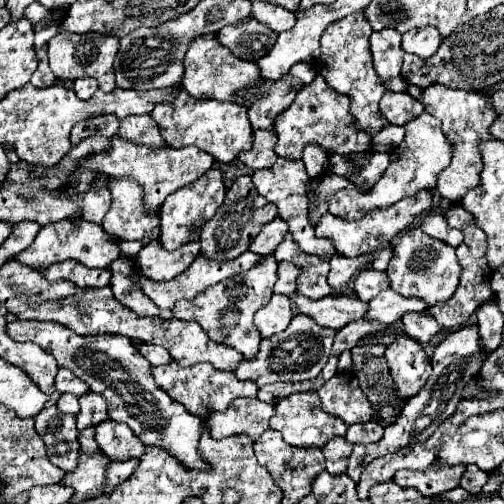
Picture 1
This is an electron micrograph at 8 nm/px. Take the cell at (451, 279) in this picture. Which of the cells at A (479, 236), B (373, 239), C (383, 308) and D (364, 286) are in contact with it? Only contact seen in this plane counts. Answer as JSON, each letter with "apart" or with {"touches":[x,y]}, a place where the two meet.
{"A":{"touches":[457,283]},"B":{"touches":[400,234]},"C":{"touches":[409,296]},"D":{"touches":[387,279]}}

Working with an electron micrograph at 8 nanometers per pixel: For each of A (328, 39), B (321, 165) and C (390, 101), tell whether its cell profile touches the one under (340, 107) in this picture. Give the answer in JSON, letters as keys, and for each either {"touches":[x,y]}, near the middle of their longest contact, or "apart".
{"A":{"touches":[350,104]},"B":{"touches":[318,145]},"C":"apart"}

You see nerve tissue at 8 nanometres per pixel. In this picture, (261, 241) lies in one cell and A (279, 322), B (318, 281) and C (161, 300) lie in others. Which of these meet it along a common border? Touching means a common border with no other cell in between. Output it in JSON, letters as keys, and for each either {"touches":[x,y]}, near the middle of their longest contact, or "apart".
{"A":"apart","B":{"touches":[282,240]},"C":{"touches":[254,252]}}

